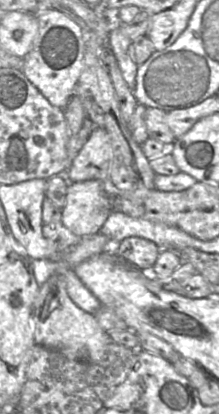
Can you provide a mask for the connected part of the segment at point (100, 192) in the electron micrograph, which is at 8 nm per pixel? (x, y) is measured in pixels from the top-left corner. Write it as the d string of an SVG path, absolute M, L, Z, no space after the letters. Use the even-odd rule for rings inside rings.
M108 181L69 182L62 223L79 237L99 234L112 212L111 196L116 188Z

